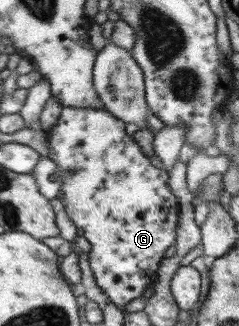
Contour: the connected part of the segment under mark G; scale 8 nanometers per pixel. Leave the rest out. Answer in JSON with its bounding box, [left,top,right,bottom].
[47,107,180,310]

